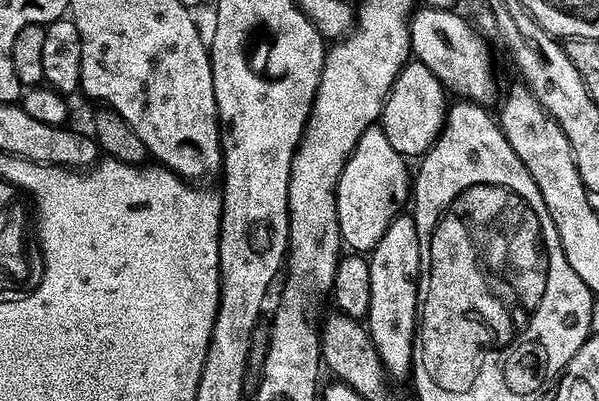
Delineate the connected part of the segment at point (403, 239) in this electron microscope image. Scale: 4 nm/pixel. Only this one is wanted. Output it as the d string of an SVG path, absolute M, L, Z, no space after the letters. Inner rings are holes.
M401 214L390 222L386 234L376 243L370 266L370 310L366 327L380 355L385 372L393 381L409 379L412 370L412 341L416 338L416 286L420 278L418 230L411 215Z

